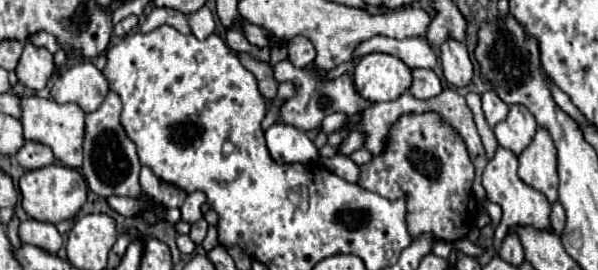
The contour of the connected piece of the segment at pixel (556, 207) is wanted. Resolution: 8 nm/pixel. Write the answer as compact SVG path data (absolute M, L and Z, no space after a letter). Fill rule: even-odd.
M553 203L551 205L551 215L549 215L549 221L551 221L551 231L555 235L561 235L563 227L565 227L565 211L559 203Z

